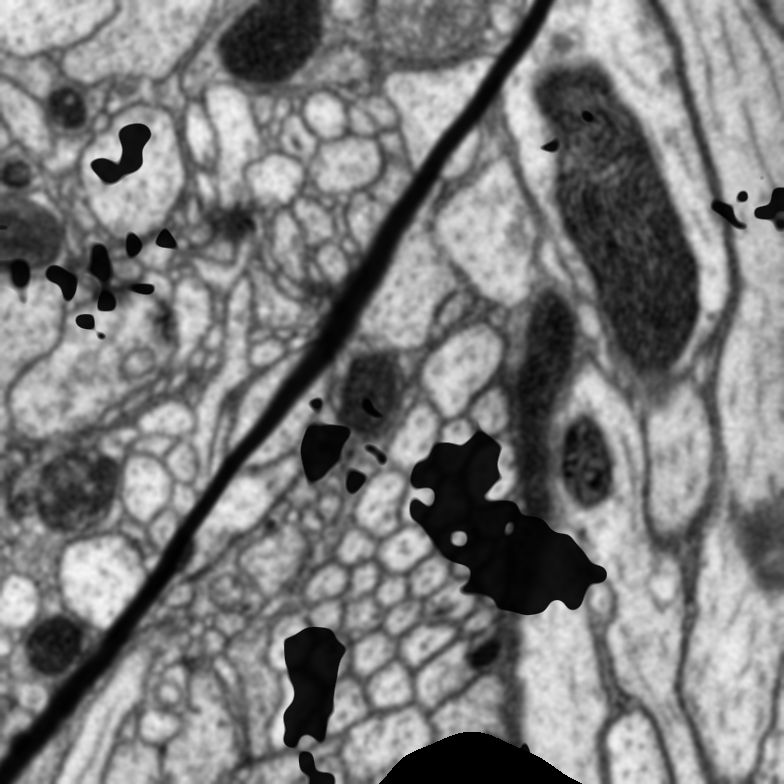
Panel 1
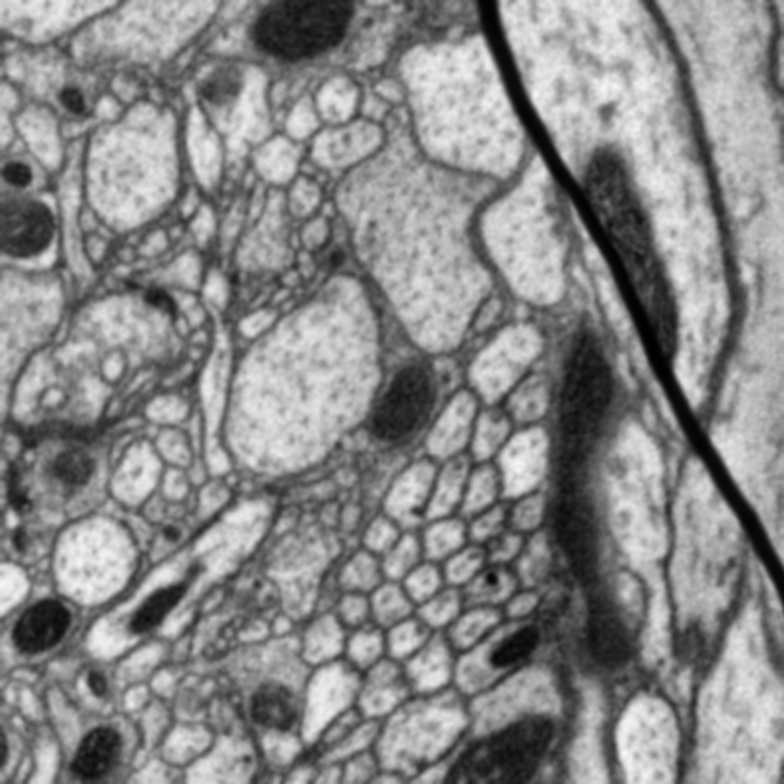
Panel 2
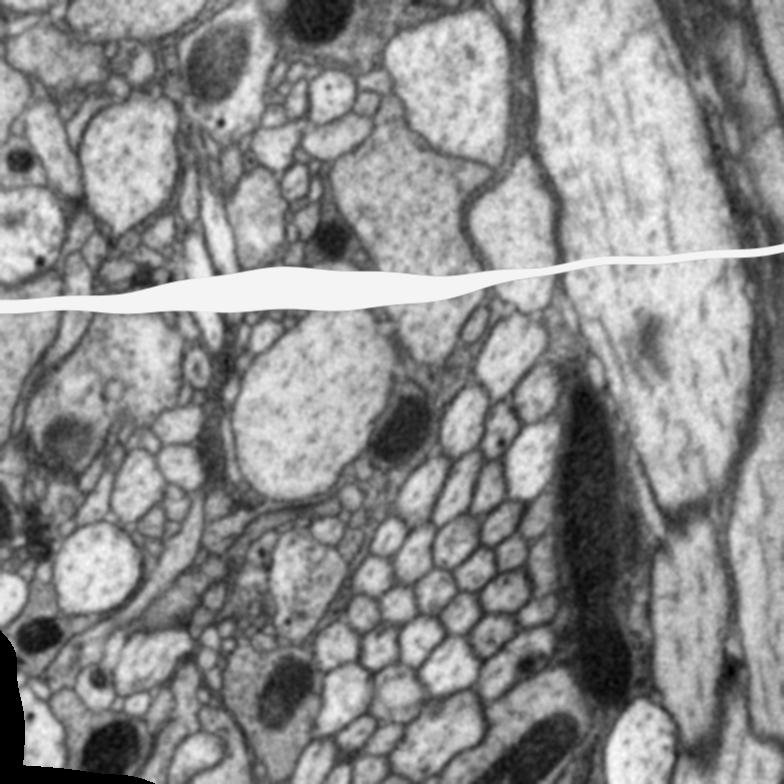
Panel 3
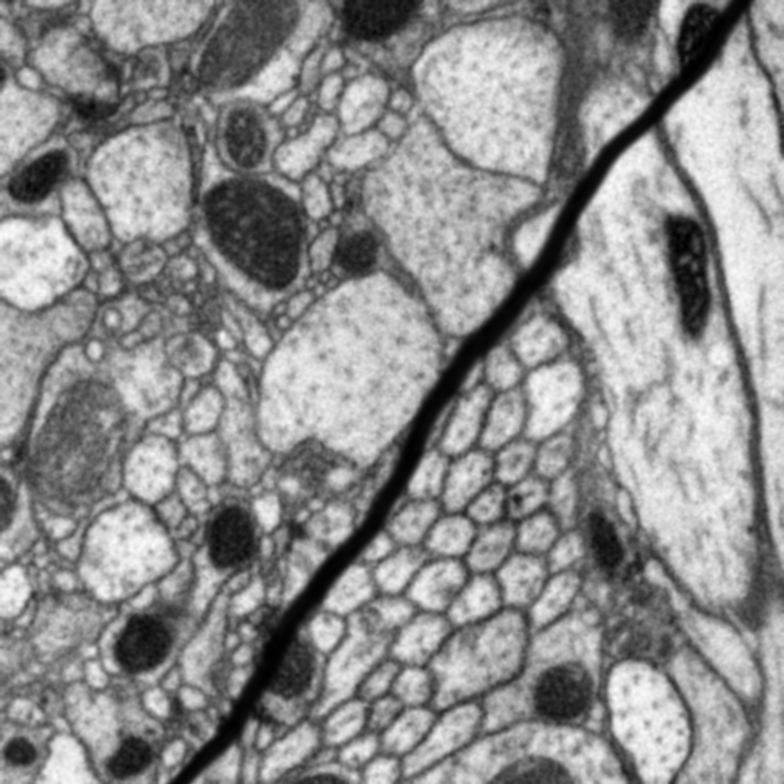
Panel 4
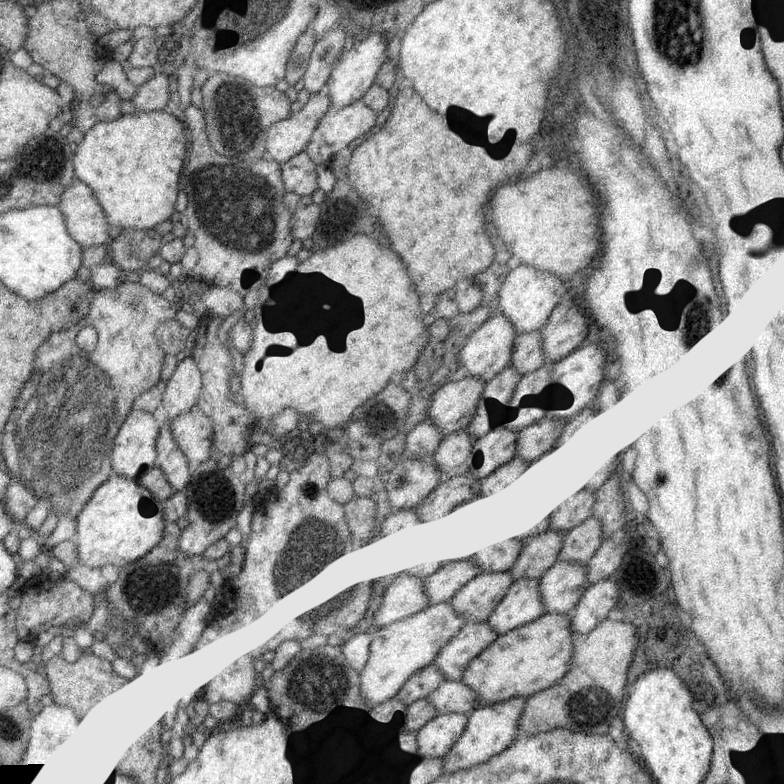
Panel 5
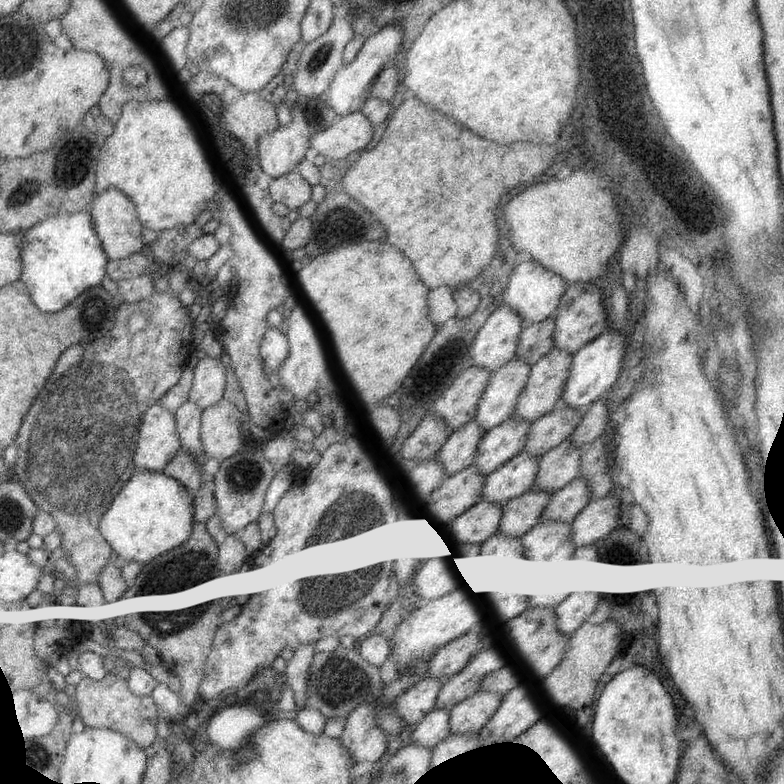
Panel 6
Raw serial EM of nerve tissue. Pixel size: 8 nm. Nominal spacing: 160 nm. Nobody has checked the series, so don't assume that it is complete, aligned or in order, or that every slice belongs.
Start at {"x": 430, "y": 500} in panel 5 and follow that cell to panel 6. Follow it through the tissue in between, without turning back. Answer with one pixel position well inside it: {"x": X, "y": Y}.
{"x": 461, "y": 491}

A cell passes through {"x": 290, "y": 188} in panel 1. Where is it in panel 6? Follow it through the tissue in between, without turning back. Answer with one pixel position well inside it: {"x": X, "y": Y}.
{"x": 280, "y": 150}

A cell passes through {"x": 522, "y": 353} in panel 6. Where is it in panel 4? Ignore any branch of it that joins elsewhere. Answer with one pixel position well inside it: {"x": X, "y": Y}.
{"x": 502, "y": 372}

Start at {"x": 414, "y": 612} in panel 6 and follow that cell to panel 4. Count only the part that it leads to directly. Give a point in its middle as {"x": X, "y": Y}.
{"x": 365, "y": 644}

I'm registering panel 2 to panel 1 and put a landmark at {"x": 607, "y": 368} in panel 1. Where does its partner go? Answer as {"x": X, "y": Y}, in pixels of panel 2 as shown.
{"x": 636, "y": 366}

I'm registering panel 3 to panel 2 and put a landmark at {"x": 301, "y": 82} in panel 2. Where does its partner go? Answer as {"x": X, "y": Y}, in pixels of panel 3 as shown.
{"x": 288, "y": 78}

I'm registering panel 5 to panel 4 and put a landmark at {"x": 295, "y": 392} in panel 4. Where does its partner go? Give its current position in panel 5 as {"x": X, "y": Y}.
{"x": 270, "y": 365}

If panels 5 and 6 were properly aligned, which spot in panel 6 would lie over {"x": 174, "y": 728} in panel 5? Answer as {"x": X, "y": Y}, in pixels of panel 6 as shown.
{"x": 170, "y": 714}

